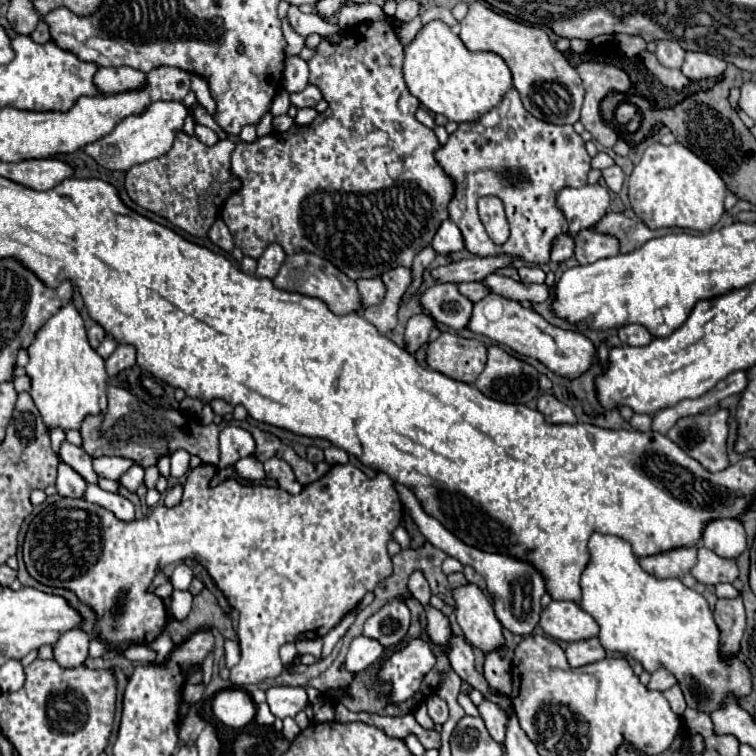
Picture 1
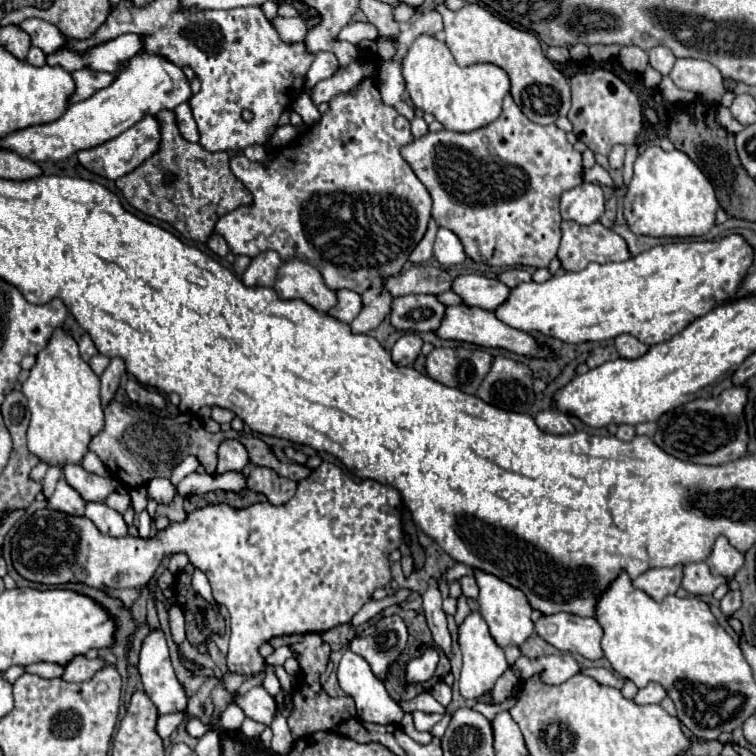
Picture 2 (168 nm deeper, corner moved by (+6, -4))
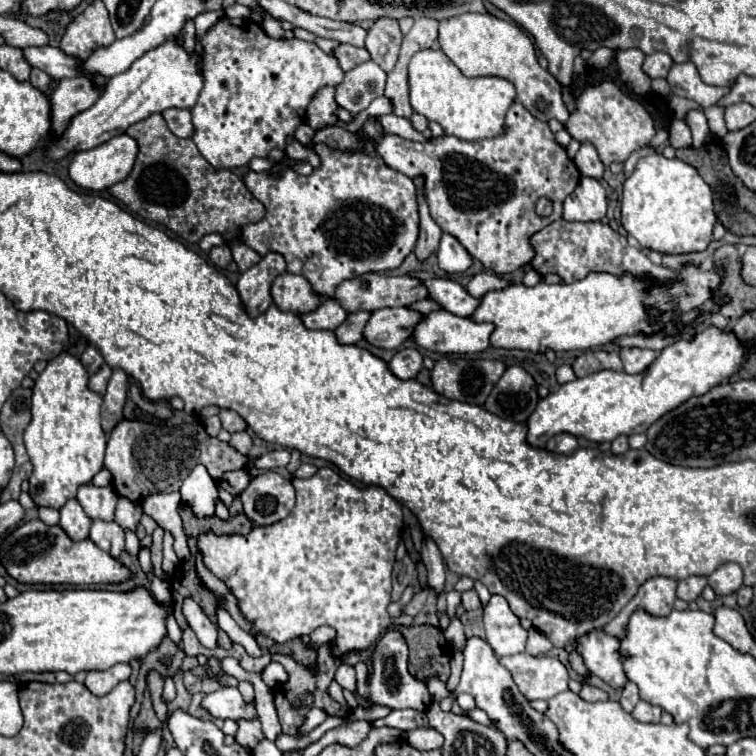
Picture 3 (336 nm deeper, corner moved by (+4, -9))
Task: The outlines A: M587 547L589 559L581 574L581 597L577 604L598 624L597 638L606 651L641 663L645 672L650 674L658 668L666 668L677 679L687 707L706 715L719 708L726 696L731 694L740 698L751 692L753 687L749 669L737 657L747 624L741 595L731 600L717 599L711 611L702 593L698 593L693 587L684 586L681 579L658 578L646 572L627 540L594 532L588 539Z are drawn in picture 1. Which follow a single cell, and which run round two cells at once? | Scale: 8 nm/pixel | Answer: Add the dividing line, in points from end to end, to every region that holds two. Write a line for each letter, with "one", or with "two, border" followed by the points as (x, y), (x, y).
A: two, border (713, 611), (712, 616), (720, 632), (720, 654), (723, 657), (736, 657)

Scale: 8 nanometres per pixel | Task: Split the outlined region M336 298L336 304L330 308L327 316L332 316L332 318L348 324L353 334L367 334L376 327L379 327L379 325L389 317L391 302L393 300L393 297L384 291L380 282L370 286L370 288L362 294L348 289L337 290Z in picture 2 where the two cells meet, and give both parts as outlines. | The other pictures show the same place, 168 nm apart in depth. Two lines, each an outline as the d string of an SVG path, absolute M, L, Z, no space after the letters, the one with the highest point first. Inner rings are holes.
M377 282L361 294L361 300L362 308L349 325L353 334L367 334L379 327L389 317L393 297Z
M341 289L337 290L336 298L336 304L330 308L327 316L332 316L332 318L350 325L350 322L356 319L362 308L361 294L352 290Z

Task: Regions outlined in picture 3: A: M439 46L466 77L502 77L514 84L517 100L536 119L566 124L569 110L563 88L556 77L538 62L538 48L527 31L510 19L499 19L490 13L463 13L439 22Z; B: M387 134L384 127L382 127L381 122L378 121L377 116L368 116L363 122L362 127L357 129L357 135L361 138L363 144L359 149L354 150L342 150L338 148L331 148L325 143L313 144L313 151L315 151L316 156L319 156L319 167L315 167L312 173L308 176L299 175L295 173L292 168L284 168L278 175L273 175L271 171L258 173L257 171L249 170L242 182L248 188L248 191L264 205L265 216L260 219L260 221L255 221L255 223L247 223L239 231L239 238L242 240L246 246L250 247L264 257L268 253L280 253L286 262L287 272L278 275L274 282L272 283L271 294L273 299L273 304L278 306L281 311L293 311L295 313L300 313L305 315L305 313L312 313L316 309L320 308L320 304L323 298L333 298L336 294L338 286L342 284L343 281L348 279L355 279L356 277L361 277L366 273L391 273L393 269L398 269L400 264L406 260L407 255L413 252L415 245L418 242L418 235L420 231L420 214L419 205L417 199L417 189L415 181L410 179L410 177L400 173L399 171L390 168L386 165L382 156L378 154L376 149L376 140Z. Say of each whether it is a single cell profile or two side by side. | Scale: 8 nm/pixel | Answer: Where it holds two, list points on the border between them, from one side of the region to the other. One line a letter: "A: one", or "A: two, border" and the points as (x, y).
A: one
B: two, border (287, 272), (301, 274), (322, 298)

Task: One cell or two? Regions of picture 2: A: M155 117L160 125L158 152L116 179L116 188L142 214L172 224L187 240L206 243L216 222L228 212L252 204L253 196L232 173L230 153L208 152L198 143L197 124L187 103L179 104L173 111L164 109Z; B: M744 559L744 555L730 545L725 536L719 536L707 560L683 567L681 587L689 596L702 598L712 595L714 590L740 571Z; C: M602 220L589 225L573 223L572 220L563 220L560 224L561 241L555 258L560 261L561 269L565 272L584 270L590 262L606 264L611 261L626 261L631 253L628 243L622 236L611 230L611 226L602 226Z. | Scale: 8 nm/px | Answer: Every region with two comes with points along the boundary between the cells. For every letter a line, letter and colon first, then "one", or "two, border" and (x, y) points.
A: two, border (173, 111), (177, 130), (189, 141), (197, 143)
B: two, border (705, 560), (707, 568), (711, 573), (727, 578)
C: one

